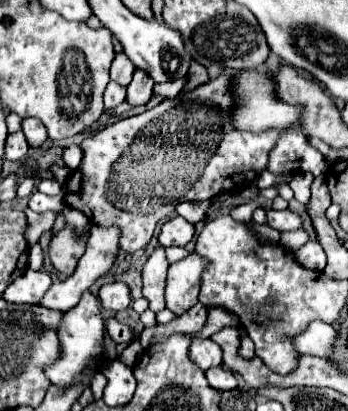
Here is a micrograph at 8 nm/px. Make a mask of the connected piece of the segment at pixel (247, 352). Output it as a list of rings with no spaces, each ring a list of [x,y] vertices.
[[[239,326],[238,327],[241,337],[241,345],[239,345],[239,357],[243,357],[243,359],[253,359],[255,357],[255,347],[253,347],[253,341],[245,335],[244,329]]]

